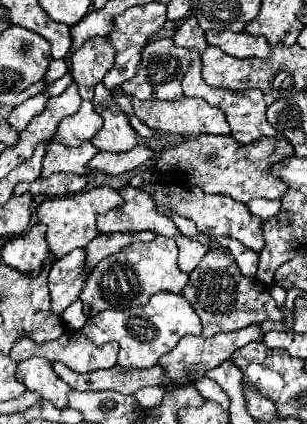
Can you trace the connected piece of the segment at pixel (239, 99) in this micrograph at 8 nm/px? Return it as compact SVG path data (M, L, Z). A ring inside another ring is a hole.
M190 50L190 68L184 74L182 80L182 88L184 88L184 96L200 96L204 98L210 106L218 106L226 112L228 124L230 124L230 136L234 140L238 140L240 144L250 144L262 136L278 136L278 132L268 124L266 120L266 102L264 102L264 94L262 90L244 90L244 92L234 92L234 90L226 90L226 88L214 88L208 86L202 78L200 78L200 68L202 68L202 54L198 50Z

